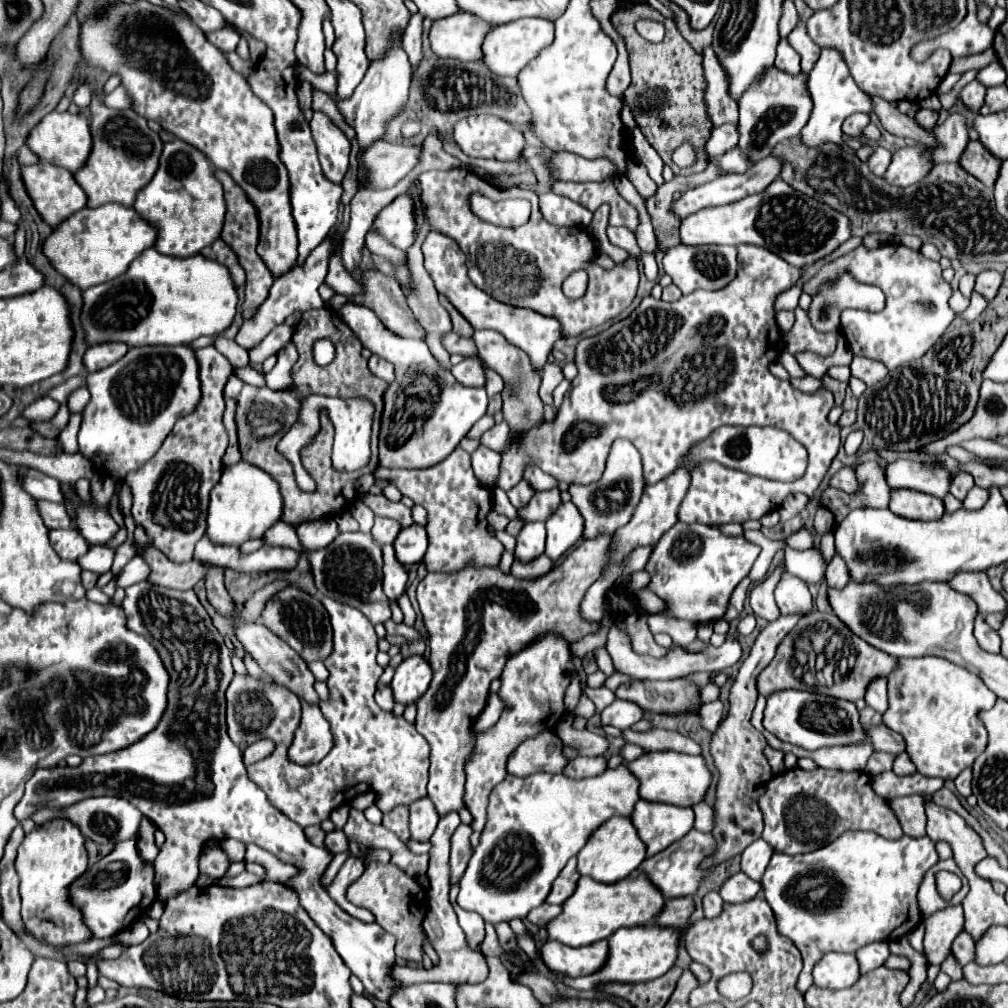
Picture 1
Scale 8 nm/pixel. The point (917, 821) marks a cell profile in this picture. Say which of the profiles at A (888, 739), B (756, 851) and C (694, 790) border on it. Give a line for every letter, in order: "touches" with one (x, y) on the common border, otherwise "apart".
A: apart
B: apart
C: apart

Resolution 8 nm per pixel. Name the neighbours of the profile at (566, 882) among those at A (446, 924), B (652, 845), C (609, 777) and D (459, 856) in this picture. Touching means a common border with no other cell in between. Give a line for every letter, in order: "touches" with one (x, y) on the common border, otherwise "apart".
A: apart
B: apart
C: touches (557, 876)
D: apart

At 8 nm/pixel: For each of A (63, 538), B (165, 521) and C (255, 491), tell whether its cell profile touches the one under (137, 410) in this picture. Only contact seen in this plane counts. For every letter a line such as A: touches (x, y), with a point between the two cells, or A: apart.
A: apart
B: touches (177, 420)
C: apart

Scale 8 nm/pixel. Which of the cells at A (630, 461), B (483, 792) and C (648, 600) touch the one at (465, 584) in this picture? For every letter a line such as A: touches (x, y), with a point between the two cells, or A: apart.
A: touches (598, 535)
B: touches (532, 641)
C: apart

